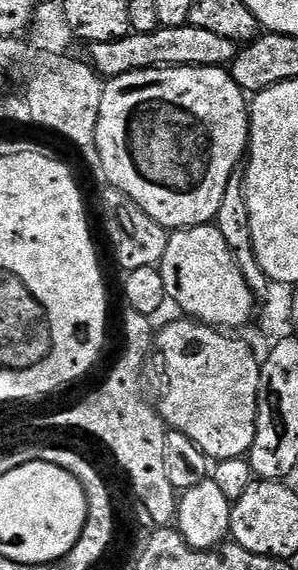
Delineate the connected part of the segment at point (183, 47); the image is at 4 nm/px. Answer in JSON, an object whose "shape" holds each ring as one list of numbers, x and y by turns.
{"shape":[[186,23,173,28,155,28,150,34,132,32,123,36,121,40,98,42,91,45,90,51,92,51,92,57,90,57,92,67,100,73,101,77,111,78,151,68,224,68,231,65,232,61,236,59,238,45,230,38,222,38,210,30,202,30,199,26]]}

